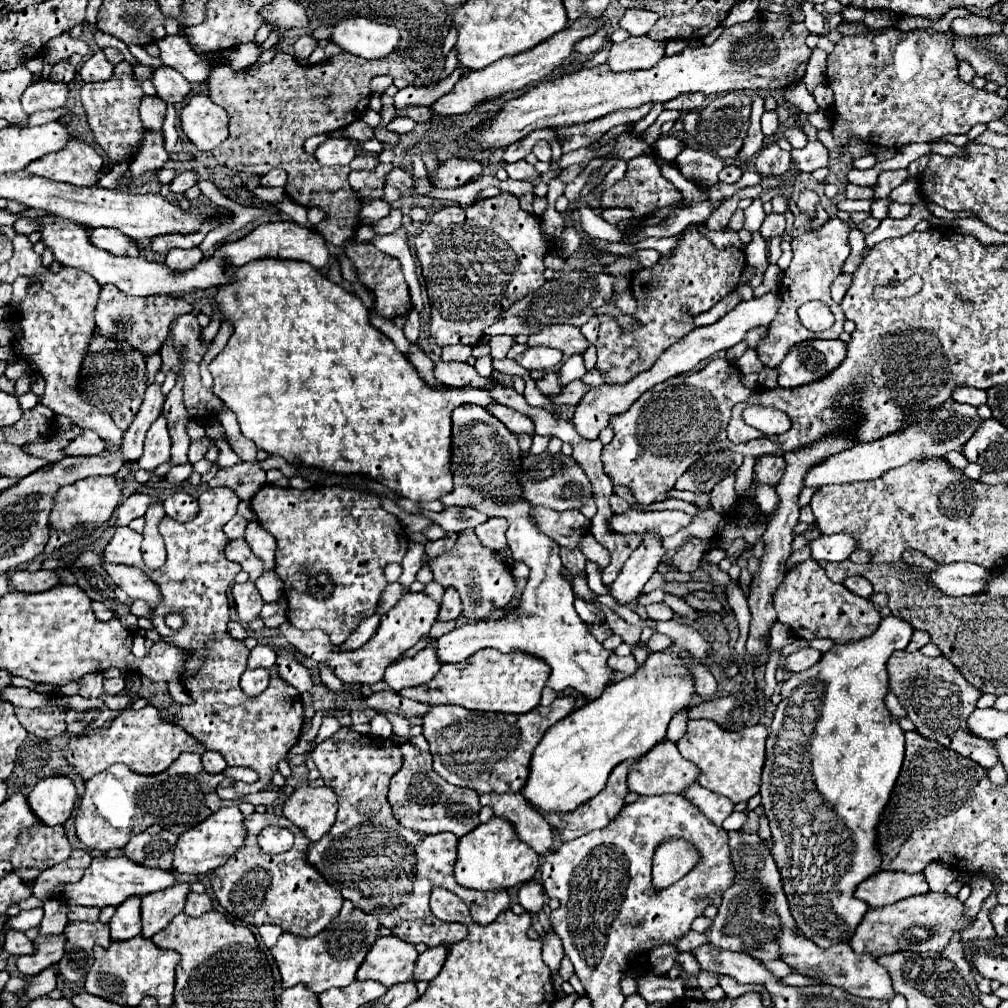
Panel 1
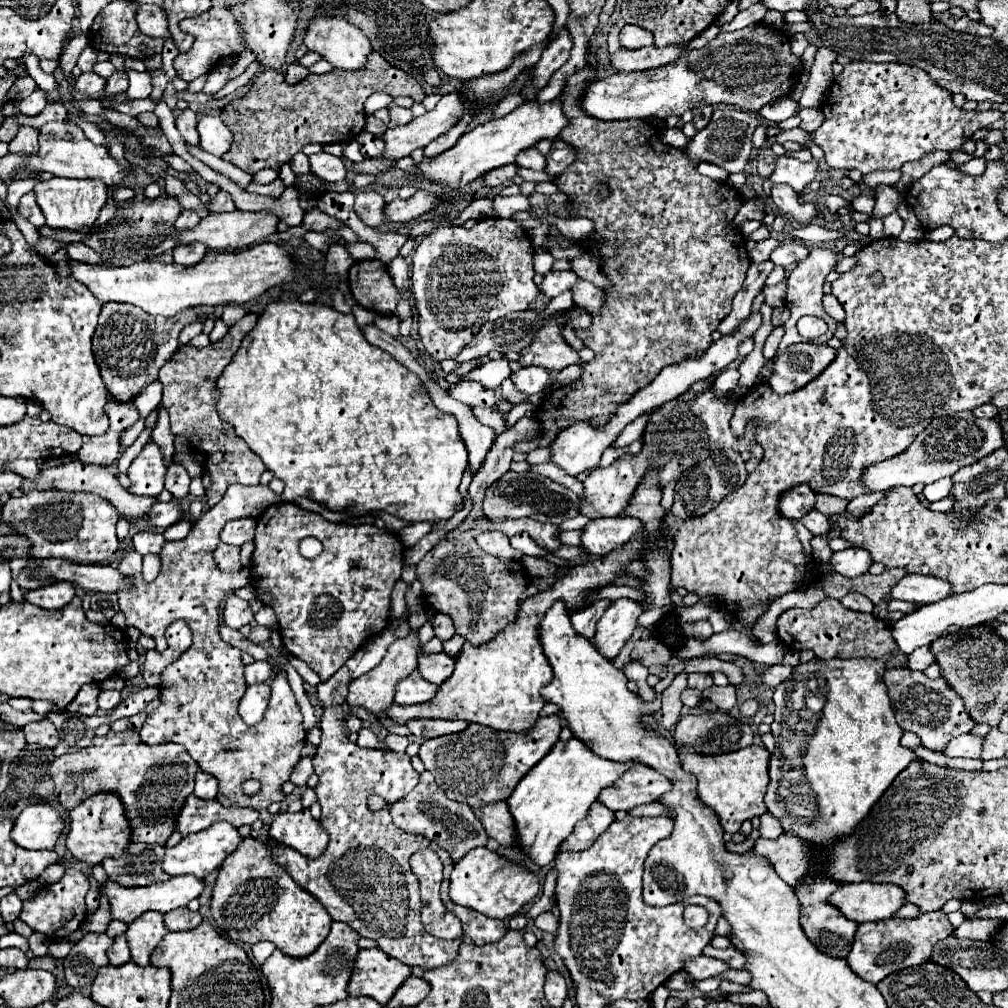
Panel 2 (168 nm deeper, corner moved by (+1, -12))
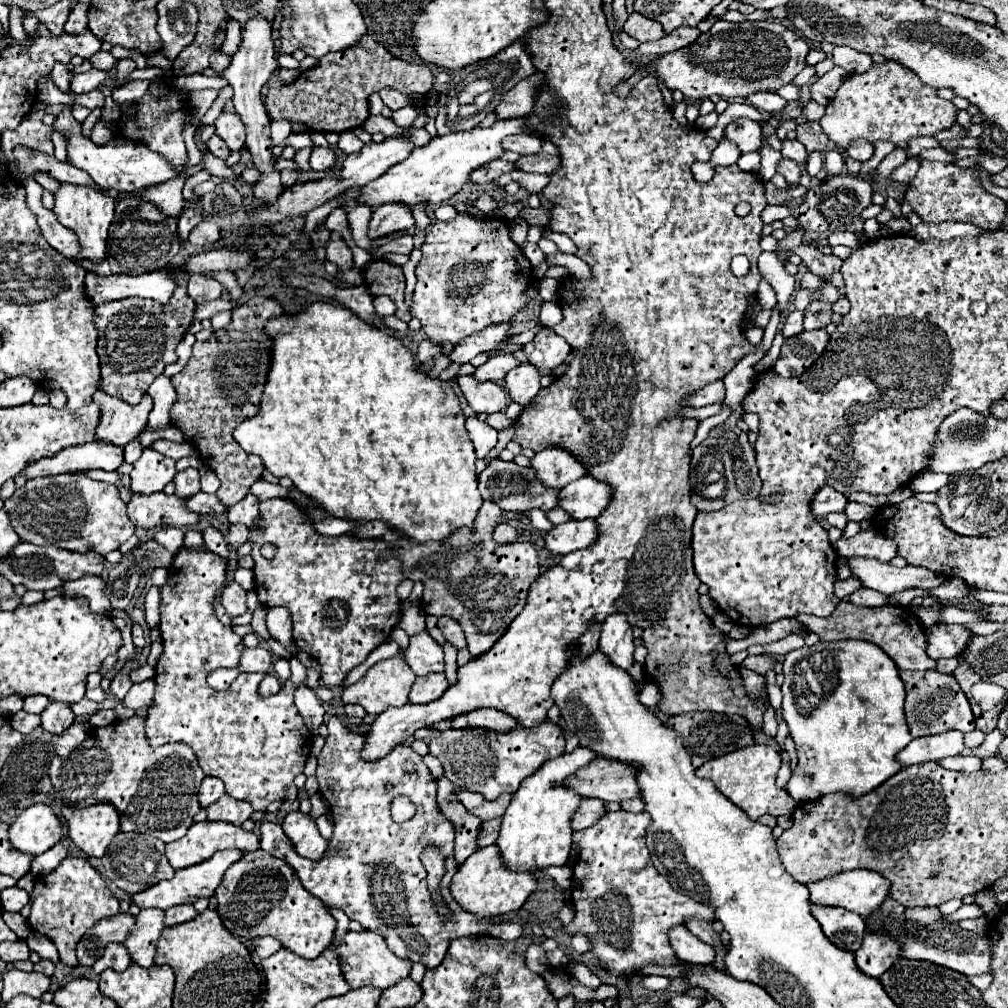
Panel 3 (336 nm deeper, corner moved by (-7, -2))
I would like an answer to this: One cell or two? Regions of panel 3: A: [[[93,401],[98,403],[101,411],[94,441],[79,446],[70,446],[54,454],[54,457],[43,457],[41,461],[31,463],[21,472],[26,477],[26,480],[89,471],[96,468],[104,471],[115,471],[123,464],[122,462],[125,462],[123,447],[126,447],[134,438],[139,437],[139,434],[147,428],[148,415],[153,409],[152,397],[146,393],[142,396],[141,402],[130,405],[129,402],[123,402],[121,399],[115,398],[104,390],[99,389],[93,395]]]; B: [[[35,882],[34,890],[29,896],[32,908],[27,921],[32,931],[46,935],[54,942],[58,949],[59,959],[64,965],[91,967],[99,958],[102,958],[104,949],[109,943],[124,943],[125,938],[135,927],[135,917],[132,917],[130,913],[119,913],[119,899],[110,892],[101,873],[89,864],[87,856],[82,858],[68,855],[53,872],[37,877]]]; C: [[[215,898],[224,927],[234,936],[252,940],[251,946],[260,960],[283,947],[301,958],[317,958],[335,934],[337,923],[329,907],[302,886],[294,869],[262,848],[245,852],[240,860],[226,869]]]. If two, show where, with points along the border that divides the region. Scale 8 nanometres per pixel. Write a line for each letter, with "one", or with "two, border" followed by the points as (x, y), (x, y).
A: two, border (94, 441), (113, 442), (122, 447)
B: two, border (118, 913), (99, 919), (79, 938), (74, 951), (78, 964)
C: two, border (251, 939), (259, 935), (270, 935), (283, 946)

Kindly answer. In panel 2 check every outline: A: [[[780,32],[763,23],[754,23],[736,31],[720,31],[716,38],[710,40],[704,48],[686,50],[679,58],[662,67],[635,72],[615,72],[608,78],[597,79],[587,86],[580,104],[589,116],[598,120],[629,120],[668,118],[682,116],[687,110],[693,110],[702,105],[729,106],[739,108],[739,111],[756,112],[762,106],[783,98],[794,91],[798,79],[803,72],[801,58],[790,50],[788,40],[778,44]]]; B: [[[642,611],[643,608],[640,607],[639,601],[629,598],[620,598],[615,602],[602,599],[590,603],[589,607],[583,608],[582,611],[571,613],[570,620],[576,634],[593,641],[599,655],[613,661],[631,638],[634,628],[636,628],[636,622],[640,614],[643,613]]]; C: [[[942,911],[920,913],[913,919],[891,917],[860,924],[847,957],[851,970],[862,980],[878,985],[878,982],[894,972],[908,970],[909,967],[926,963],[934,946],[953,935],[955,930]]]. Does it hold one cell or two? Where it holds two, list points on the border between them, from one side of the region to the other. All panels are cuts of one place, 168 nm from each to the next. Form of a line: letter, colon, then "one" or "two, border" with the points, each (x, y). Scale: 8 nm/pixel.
A: one
B: two, border (612, 602), (597, 620), (593, 640)
C: one

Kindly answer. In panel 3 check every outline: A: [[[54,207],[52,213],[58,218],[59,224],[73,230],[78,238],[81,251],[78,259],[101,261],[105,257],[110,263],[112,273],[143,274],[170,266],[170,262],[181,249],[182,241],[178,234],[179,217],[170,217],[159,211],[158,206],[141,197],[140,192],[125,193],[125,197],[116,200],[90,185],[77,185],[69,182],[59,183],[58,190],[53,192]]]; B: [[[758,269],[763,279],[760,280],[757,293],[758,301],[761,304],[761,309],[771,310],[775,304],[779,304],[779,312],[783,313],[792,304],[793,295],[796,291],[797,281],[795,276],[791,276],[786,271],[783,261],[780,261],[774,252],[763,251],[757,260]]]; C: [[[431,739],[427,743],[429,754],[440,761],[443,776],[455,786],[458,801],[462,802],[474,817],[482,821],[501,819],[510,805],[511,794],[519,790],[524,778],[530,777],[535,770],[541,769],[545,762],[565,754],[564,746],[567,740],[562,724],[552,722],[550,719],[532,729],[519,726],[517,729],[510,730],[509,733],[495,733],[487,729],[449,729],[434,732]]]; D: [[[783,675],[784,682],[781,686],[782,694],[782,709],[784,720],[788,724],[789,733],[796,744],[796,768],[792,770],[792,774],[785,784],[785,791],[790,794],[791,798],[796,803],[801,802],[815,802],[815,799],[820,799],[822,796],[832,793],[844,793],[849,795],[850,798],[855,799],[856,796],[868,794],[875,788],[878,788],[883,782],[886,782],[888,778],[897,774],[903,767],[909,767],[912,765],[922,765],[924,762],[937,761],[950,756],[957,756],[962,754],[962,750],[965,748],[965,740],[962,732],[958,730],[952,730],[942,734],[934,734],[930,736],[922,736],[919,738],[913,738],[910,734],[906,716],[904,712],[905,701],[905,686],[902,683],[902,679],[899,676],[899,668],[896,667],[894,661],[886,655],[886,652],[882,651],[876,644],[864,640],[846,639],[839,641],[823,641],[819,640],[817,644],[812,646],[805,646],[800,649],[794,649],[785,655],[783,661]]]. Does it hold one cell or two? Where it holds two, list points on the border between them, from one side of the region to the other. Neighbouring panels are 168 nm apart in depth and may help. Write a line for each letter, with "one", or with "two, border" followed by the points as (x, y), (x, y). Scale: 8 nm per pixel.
A: two, border (117, 200), (114, 206), (113, 218), (109, 224), (105, 256)
B: two, border (762, 279), (765, 279), (775, 291), (777, 302)
C: two, border (455, 789), (476, 791), (487, 799), (494, 799), (502, 792), (510, 794)
D: two, border (913, 738), (896, 755), (902, 767)

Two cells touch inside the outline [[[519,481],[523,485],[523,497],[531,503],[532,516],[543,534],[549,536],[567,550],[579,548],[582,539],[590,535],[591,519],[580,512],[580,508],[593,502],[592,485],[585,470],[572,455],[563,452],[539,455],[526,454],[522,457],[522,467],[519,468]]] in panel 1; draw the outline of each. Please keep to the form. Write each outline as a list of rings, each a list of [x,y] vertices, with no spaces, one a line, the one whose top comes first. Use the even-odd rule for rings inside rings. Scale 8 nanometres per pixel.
[[[563,452],[539,455],[526,454],[522,457],[522,467],[519,468],[519,481],[523,485],[523,497],[533,507],[550,508],[558,512],[580,509],[587,503],[593,502],[592,485],[585,470],[572,455]]]
[[[535,506],[532,508],[532,516],[543,534],[567,550],[579,548],[582,539],[590,535],[591,519],[585,517],[580,509],[558,512]]]

